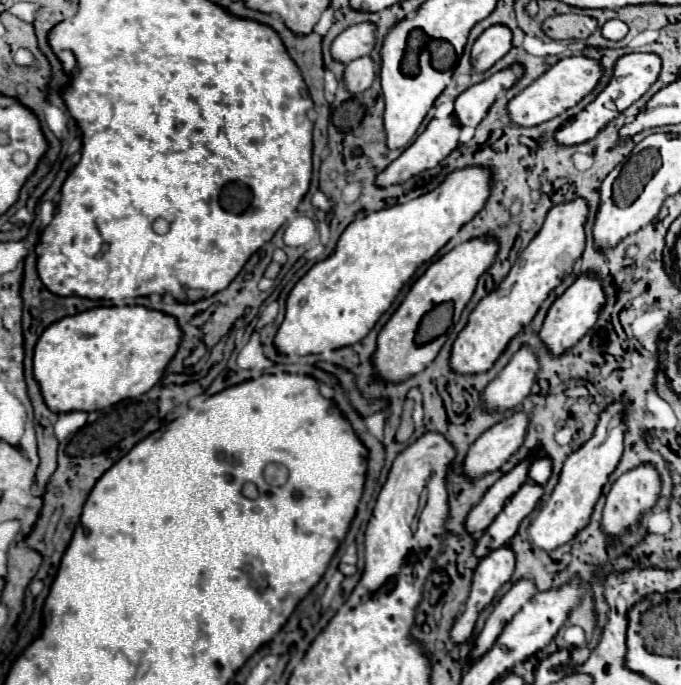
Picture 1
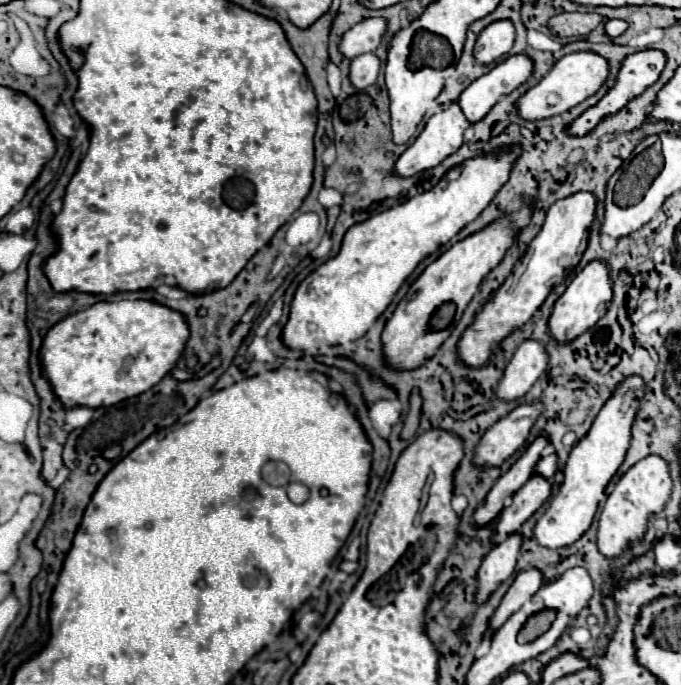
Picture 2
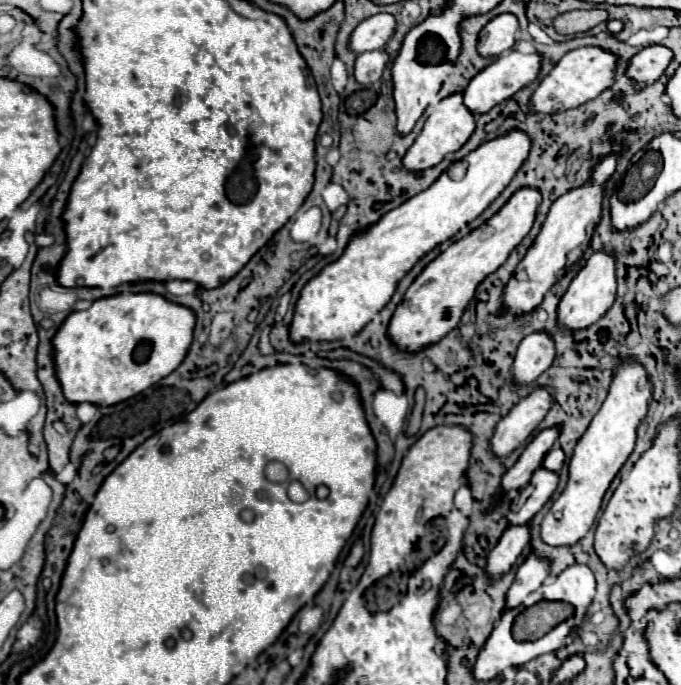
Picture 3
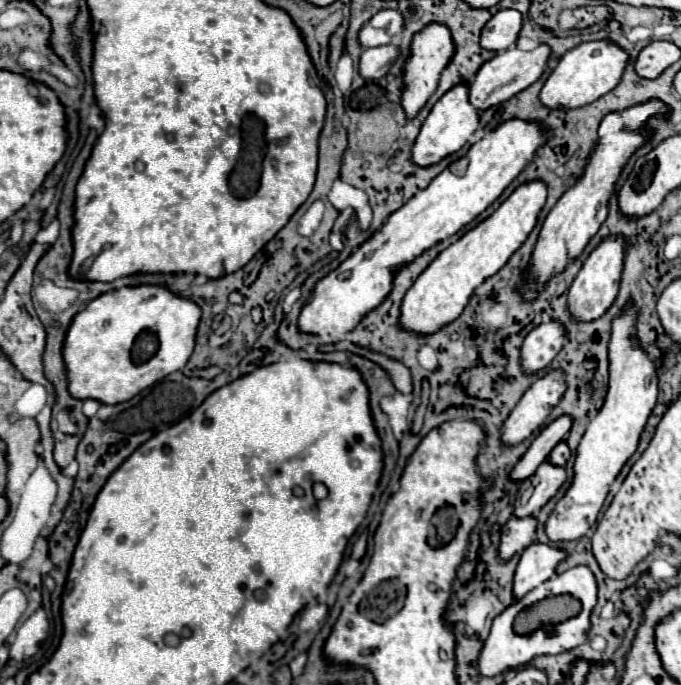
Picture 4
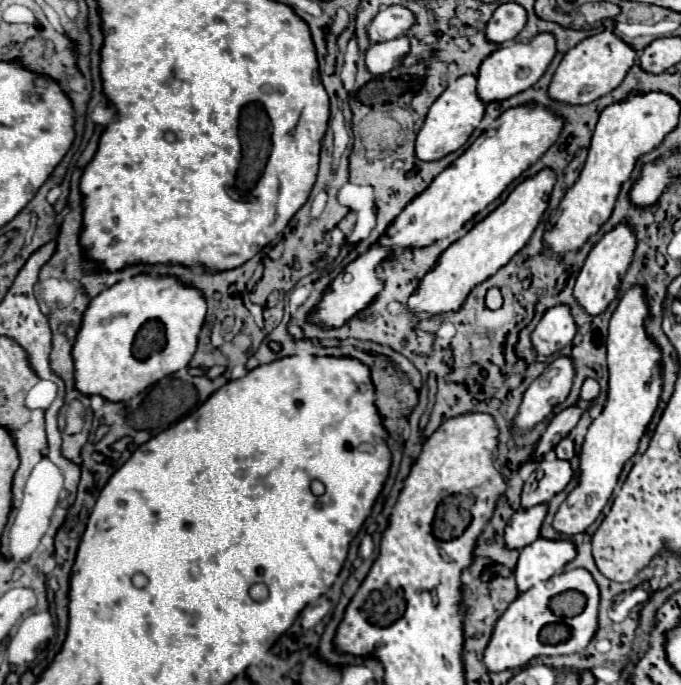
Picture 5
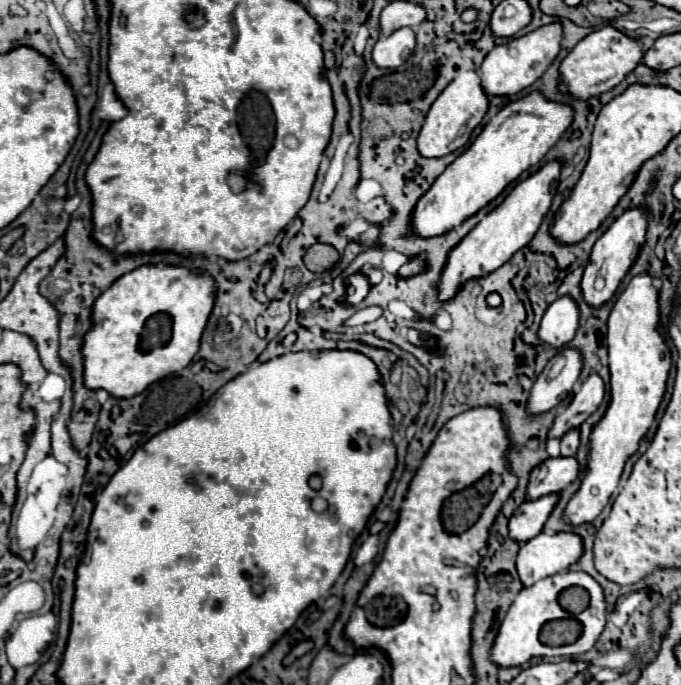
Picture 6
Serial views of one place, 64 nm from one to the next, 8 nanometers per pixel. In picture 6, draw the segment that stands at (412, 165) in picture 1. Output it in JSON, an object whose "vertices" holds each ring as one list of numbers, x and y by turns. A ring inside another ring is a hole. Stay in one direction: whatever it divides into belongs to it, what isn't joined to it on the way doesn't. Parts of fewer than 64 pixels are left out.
{"vertices":[[470,70,460,74,444,88,444,92,430,106,418,136,418,152,426,158,440,158,462,148,470,140,472,130,484,120,486,112,488,112,488,96,482,88,480,72]]}

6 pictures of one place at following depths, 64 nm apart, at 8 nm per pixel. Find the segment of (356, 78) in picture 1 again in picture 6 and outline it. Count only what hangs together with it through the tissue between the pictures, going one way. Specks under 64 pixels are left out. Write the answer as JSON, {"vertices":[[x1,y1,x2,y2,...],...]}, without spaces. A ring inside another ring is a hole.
{"vertices":[[408,26,394,30,390,36,380,36,372,50,372,60,380,68,396,70,416,50,416,32]]}

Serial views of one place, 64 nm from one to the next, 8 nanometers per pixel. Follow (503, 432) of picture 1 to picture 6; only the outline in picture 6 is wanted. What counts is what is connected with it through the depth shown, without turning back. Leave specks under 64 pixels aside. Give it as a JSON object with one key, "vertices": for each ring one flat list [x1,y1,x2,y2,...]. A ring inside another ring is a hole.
{"vertices":[[576,348,558,350,558,354,536,378,528,400,528,414,542,414,562,404,578,382,578,376,582,372,582,360,584,356]]}

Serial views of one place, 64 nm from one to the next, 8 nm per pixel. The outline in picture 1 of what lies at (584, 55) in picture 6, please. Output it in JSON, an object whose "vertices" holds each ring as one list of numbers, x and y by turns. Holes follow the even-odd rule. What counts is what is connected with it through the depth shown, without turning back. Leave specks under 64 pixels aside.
{"vertices":[[568,56,556,62,548,72,544,72,534,84,524,88,518,96,508,104,508,112,514,124,520,126,536,126,552,120,554,116,566,112,576,106,584,96,588,96,602,78,602,64,588,56]]}

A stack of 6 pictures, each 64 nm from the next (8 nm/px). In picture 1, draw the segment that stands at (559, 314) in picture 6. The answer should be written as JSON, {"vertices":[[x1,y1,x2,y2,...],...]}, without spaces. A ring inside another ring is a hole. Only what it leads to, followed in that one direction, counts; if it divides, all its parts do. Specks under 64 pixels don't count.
{"vertices":[[522,346,506,368,486,386,482,400,490,410,508,410,518,406,528,394,540,370,538,356,530,346]]}

